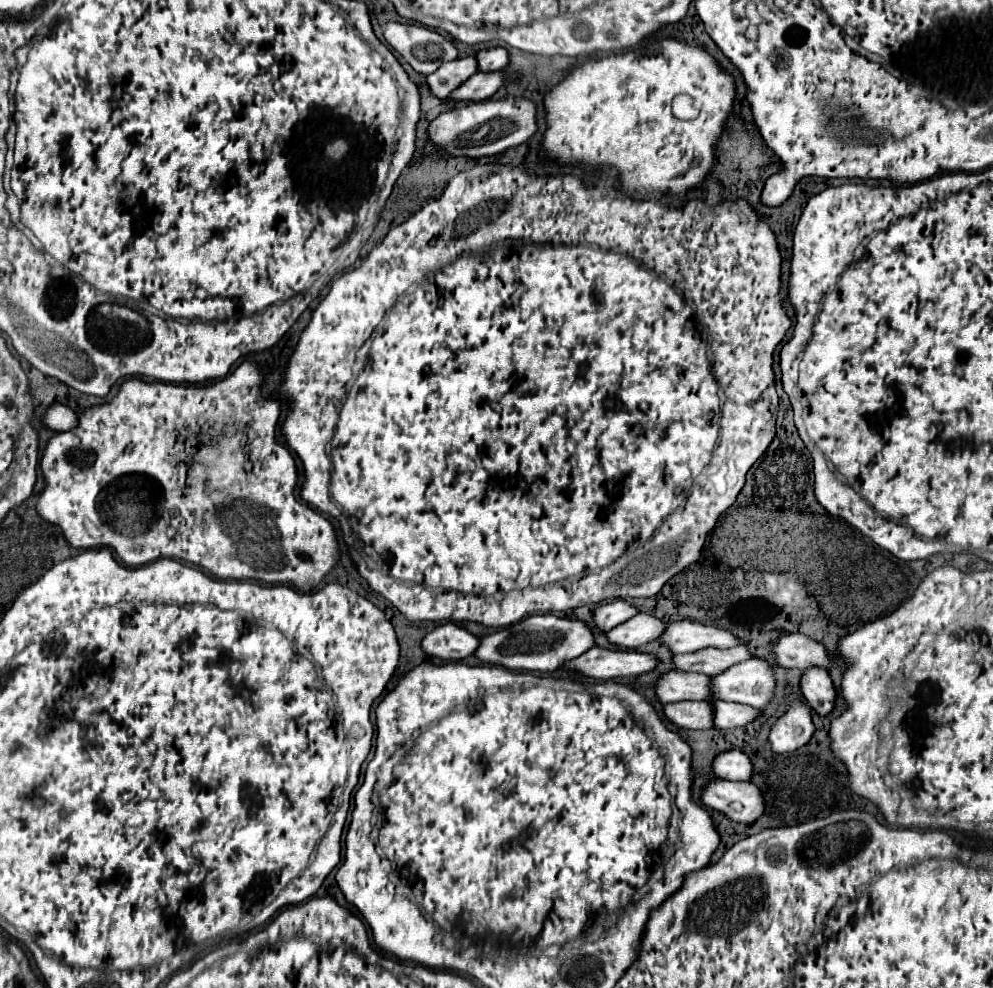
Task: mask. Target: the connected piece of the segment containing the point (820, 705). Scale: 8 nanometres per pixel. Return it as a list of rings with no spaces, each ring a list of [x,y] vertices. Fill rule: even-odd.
[[[807,669],[801,679],[801,689],[819,717],[827,717],[835,709],[839,693],[825,669]]]

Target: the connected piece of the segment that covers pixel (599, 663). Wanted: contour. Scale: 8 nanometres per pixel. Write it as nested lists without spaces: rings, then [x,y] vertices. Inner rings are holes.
[[[593,647],[581,657],[565,663],[565,667],[575,669],[597,681],[617,679],[617,677],[637,677],[651,673],[659,665],[659,657],[639,651],[619,651]]]

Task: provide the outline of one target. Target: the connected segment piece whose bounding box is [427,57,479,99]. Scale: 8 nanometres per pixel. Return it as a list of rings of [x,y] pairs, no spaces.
[[[461,57],[457,61],[445,63],[437,73],[427,75],[427,83],[433,95],[439,99],[447,99],[455,89],[459,89],[471,75],[479,73],[475,57]]]

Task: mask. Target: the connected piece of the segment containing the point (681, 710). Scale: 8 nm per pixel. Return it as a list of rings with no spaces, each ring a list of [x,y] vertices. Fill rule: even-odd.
[[[703,701],[665,705],[665,717],[683,729],[713,729],[713,707]]]

